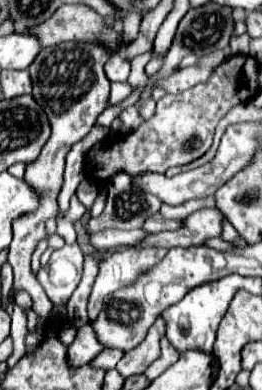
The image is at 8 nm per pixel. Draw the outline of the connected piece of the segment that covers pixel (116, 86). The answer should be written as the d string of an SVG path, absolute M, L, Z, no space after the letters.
M114 82L114 84L112 84L112 92L110 92L110 102L112 102L112 104L118 104L118 102L124 100L130 92L132 92L132 88L130 88L128 82Z

